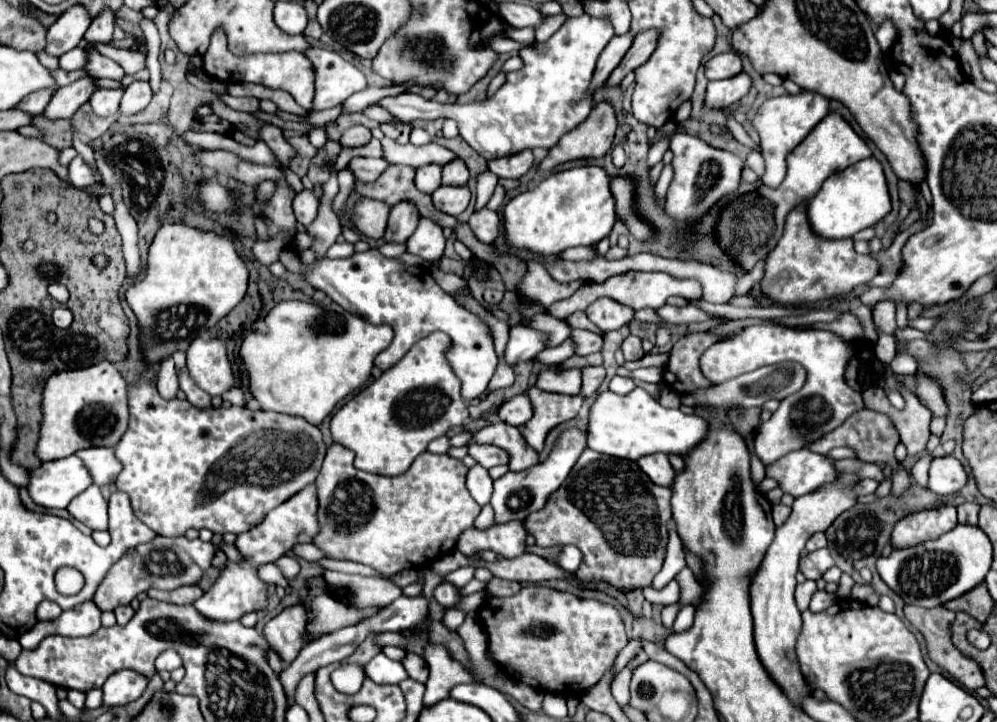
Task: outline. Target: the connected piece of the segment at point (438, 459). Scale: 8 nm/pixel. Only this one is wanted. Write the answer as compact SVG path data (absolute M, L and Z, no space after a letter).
M332 444L316 480L320 532L314 536L312 544L316 544L328 558L366 564L386 578L402 570L418 570L428 566L440 554L444 556L446 552L454 550L460 534L470 528L480 514L478 502L472 500L466 488L468 468L462 464L462 460L456 460L448 454L424 452L418 456L418 460L414 460L410 472L394 478L362 472L352 466L352 460L354 452L342 448L340 444Z

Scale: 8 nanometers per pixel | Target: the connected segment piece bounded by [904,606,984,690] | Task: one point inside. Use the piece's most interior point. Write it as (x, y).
(935, 624)

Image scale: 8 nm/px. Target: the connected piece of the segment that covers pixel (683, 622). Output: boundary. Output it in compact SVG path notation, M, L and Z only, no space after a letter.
M690 604L690 606L684 606L684 608L680 608L680 612L678 612L678 616L676 616L676 620L674 620L674 626L672 626L672 630L674 632L682 632L680 628L690 628L692 626L692 620L694 620L694 606Z

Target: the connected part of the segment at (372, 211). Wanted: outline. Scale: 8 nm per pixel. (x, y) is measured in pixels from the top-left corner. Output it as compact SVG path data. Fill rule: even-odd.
M360 198L354 206L352 222L360 234L364 234L366 238L378 240L378 238L382 238L382 234L386 230L388 212L390 212L390 208L386 204L382 204L380 200Z

